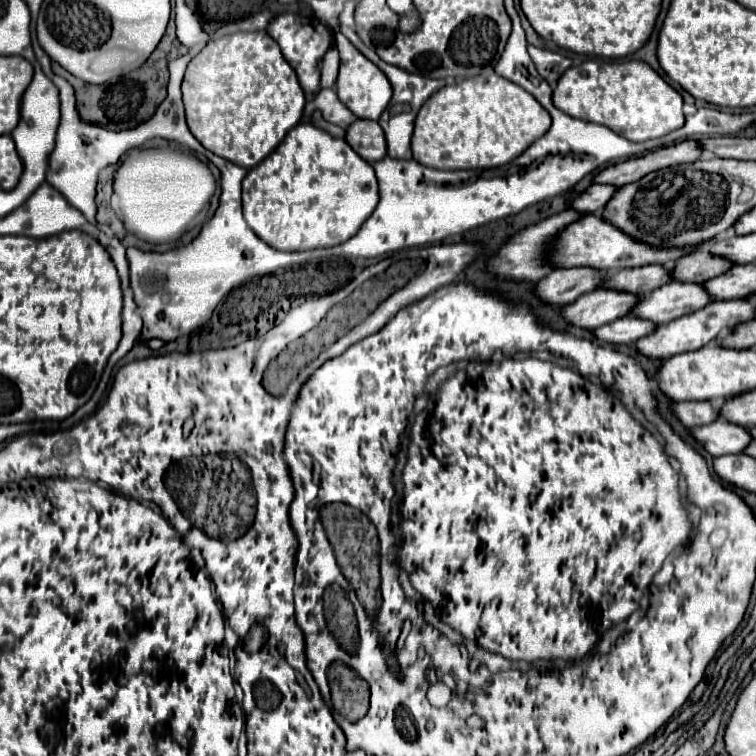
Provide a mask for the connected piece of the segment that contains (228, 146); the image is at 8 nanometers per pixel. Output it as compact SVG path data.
M266 31L208 41L186 69L182 97L192 135L212 153L244 169L256 167L278 147L286 133L298 125L306 103L294 69Z

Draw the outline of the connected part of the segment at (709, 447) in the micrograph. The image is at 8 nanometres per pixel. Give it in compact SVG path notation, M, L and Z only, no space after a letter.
M716 419L710 425L694 427L690 435L712 455L728 455L728 453L742 453L744 447L752 441L750 433L744 427L736 427L724 419Z

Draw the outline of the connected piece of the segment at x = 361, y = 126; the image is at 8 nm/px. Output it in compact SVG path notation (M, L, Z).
M356 119L348 129L346 129L346 143L368 163L380 161L386 157L386 139L384 131L376 121L370 119Z

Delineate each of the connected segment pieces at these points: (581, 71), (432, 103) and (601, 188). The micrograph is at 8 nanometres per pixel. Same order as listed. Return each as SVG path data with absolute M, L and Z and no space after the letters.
M588 59L564 71L552 95L554 107L570 117L606 125L630 141L664 137L684 125L682 97L644 61Z
M474 77L444 85L420 109L412 135L414 159L432 169L490 169L516 159L550 127L550 115L516 83L500 77Z
M590 185L582 195L578 195L570 207L574 207L574 211L582 211L582 213L596 213L600 211L606 201L614 195L616 187L612 185Z

